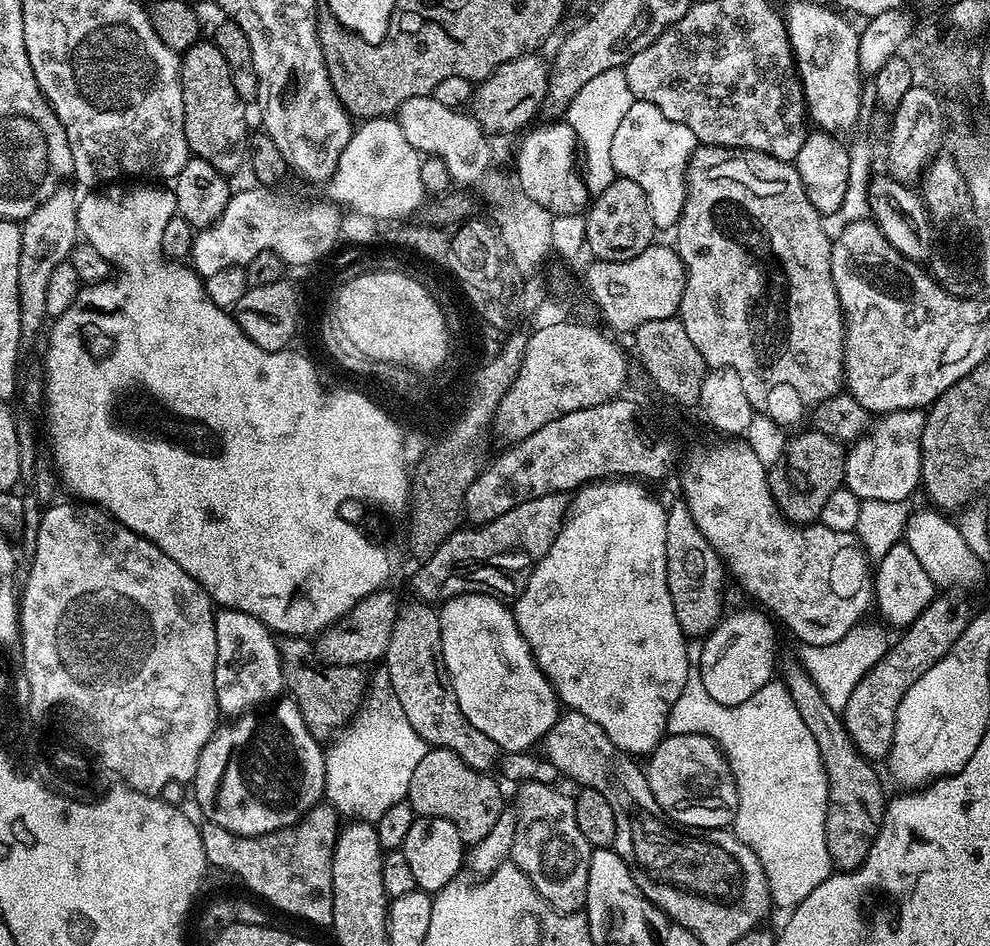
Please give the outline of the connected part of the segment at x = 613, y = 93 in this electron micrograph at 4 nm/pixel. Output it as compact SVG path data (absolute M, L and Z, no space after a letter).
M623 67L606 70L587 82L578 90L578 94L566 109L566 123L576 135L579 155L582 157L582 175L589 193L595 194L606 190L612 180L617 179L614 166L610 162L610 142L614 142L614 133L622 123L626 110L633 102L632 91L626 83Z

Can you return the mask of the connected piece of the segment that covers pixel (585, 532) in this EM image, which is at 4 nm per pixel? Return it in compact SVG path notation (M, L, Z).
M607 478L599 482L584 484L575 493L570 504L570 511L564 523L560 525L560 533L554 538L550 550L536 563L524 591L514 600L514 615L518 630L530 646L532 656L536 659L536 664L542 670L542 674L546 674L546 678L552 683L557 700L565 709L578 714L586 714L590 722L598 722L598 726L606 730L610 742L614 742L614 746L618 746L633 758L647 757L664 739L669 731L668 715L674 702L678 702L678 698L684 692L690 667L689 641L678 622L670 586L666 582L666 518L668 513L665 505L663 503L660 505L643 486L645 486L643 483L632 478Z

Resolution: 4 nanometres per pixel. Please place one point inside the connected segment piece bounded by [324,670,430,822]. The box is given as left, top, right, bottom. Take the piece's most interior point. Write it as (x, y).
(369, 767)

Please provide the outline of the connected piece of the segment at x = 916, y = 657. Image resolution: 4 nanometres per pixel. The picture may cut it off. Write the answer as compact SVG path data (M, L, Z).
M937 595L936 599L930 602L930 606L926 606L926 610L922 610L922 614L918 614L916 621L901 635L905 636L896 645L893 643L887 649L881 660L870 669L862 678L862 682L858 683L853 693L850 694L849 701L846 702L846 706L842 710L844 728L867 761L883 761L887 757L894 742L894 726L898 718L898 706L902 706L902 698L906 698L906 690L910 690L910 686L914 686L914 682L918 682L918 678L922 678L922 674L926 674L926 670L930 670L930 666L934 666L934 662L938 662L952 649L954 642L958 642L962 630L966 630L968 621L972 619L974 608L956 596L959 595Z

